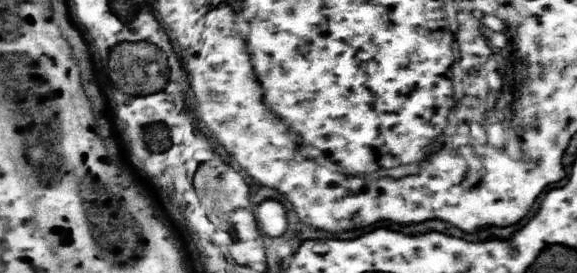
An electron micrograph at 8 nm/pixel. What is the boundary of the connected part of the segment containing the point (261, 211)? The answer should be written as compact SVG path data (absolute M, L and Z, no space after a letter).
M266 199L264 203L260 203L256 207L256 221L264 235L268 235L268 237L284 235L284 231L288 227L286 207L276 199Z

